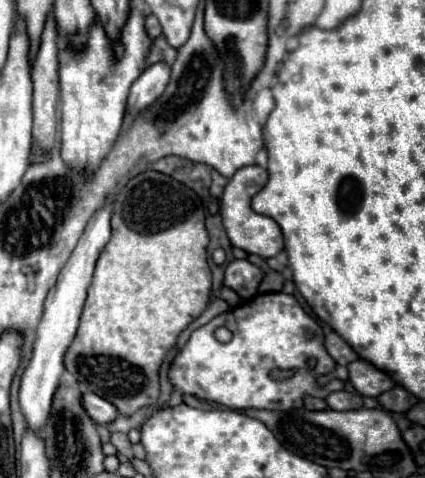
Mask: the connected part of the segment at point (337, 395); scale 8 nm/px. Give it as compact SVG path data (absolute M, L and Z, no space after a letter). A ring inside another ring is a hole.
M334 391L326 397L326 403L334 411L346 411L346 409L360 409L362 407L362 397L358 393L348 393L348 391Z

